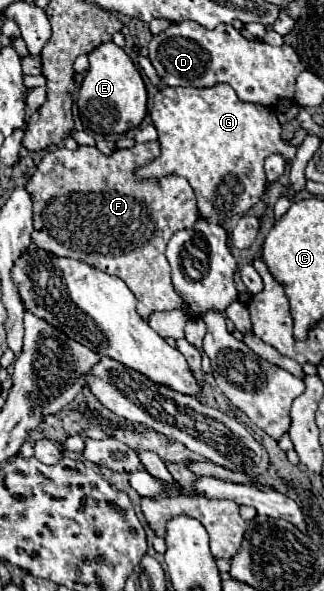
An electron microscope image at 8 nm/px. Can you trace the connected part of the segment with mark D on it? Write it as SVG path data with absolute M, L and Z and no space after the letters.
M182 21L182 23L172 23L164 33L158 33L152 37L150 45L150 61L162 79L164 85L172 87L212 87L216 83L228 83L242 101L250 103L262 103L264 107L276 107L282 99L292 99L294 97L294 85L298 73L304 71L296 51L290 45L282 47L272 47L264 41L250 41L246 39L238 29L232 25L218 25L216 29L204 29L202 25L196 25L194 21Z

